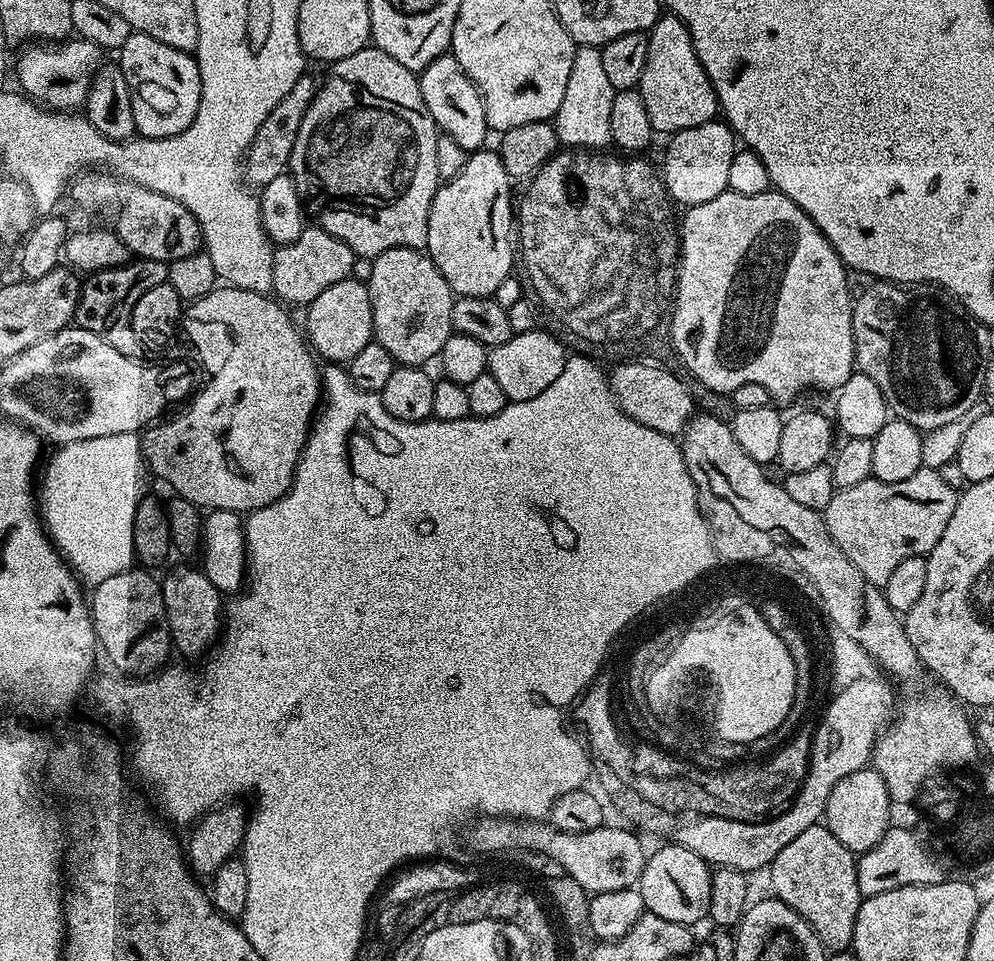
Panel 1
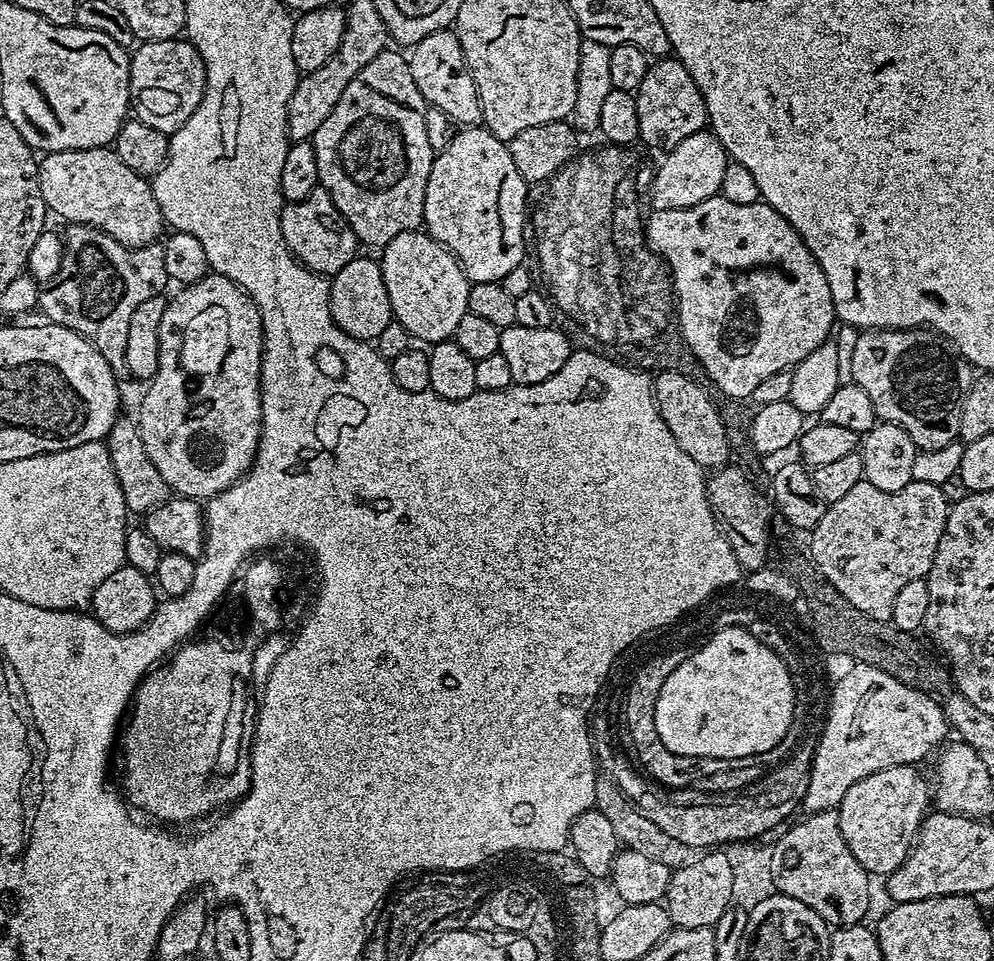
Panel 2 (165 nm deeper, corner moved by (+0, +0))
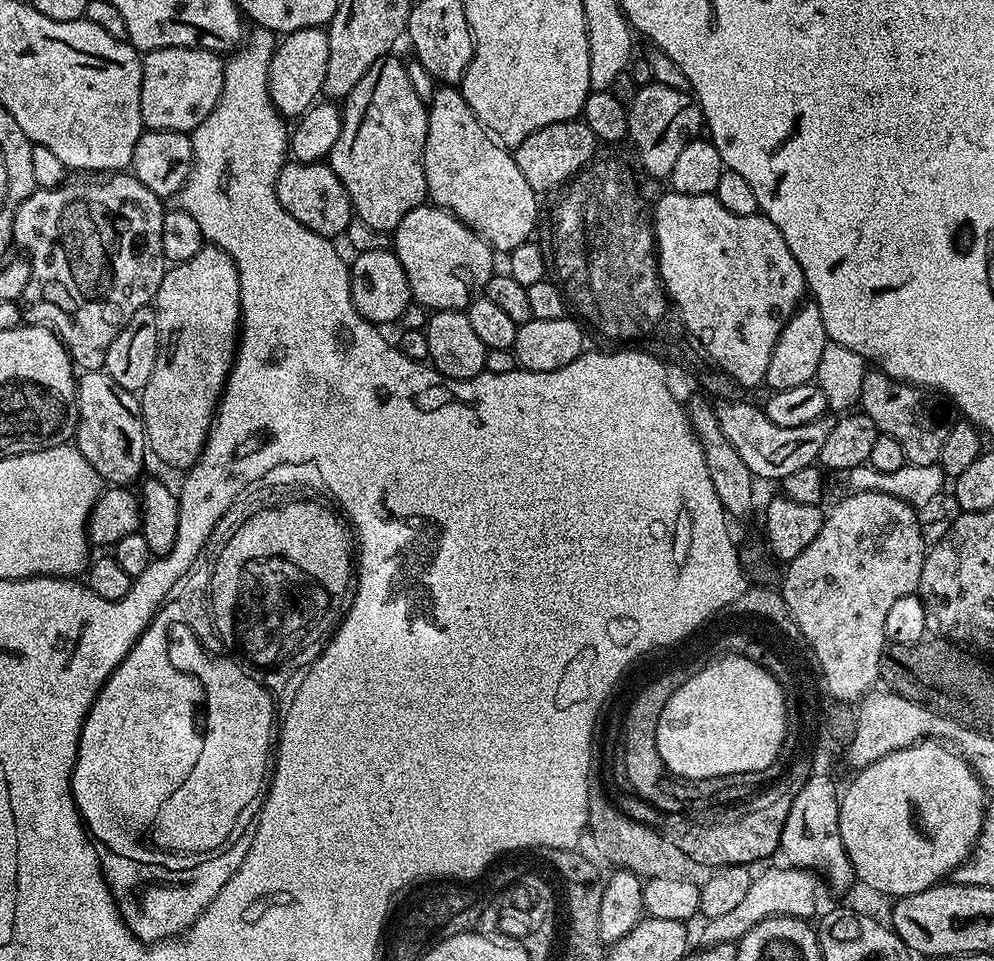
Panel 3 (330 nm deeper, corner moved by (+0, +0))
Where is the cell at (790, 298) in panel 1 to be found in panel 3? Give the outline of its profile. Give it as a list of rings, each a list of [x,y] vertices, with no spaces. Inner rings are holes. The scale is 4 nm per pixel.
[[[668,190],[657,199],[654,205],[654,235],[658,249],[660,279],[664,281],[664,287],[668,289],[668,295],[672,297],[675,311],[677,313],[680,311],[681,317],[679,316],[679,319],[690,333],[691,339],[701,349],[704,347],[708,351],[709,358],[717,364],[713,365],[729,380],[736,381],[745,390],[761,387],[766,378],[766,366],[770,366],[770,354],[774,354],[774,346],[778,342],[778,334],[782,334],[785,322],[796,313],[796,309],[800,307],[806,296],[804,272],[798,266],[794,254],[790,254],[790,246],[786,246],[786,238],[782,238],[778,226],[774,226],[774,222],[770,222],[762,214],[755,216],[730,214],[730,210],[726,210],[726,206],[722,206],[722,202],[718,202],[715,195],[691,196],[690,194]]]

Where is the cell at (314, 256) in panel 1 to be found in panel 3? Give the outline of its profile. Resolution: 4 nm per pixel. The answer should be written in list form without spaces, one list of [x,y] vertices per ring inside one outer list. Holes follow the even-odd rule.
[[[297,160],[285,162],[276,179],[276,197],[281,206],[290,214],[290,218],[298,218],[302,226],[314,230],[314,234],[322,234],[329,238],[337,238],[354,224],[352,203],[334,170],[327,162],[319,164],[303,164]]]

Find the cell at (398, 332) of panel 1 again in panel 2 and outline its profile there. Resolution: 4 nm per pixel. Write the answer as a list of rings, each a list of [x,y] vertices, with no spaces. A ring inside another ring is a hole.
[[[417,230],[398,234],[398,238],[384,245],[378,259],[382,270],[382,282],[386,282],[386,294],[390,294],[392,315],[412,335],[413,341],[431,346],[441,344],[443,340],[453,339],[458,330],[458,322],[462,322],[462,318],[469,311],[470,287],[469,278],[454,258],[454,254],[450,254],[450,250],[443,248],[433,236],[428,235],[427,231]]]

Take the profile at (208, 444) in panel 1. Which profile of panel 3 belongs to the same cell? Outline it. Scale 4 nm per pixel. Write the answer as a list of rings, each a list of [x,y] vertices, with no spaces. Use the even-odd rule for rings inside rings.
[[[206,246],[194,258],[172,264],[158,286],[154,301],[160,345],[150,374],[150,382],[139,393],[147,447],[164,464],[187,470],[204,452],[208,431],[216,418],[216,406],[224,392],[224,383],[232,373],[240,335],[240,283],[234,262],[220,248]]]

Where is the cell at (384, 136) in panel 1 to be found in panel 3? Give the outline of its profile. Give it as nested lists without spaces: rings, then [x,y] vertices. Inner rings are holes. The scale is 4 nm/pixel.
[[[396,54],[382,56],[378,62],[374,62],[374,66],[370,66],[370,70],[366,70],[366,74],[362,74],[362,82],[358,82],[358,86],[354,86],[354,90],[343,101],[342,115],[342,134],[338,134],[338,142],[334,142],[326,162],[334,174],[338,174],[352,203],[355,219],[376,232],[395,233],[398,222],[402,222],[410,210],[425,203],[428,194],[424,173],[428,110],[418,94],[414,94],[408,69],[402,60],[400,64]]]

